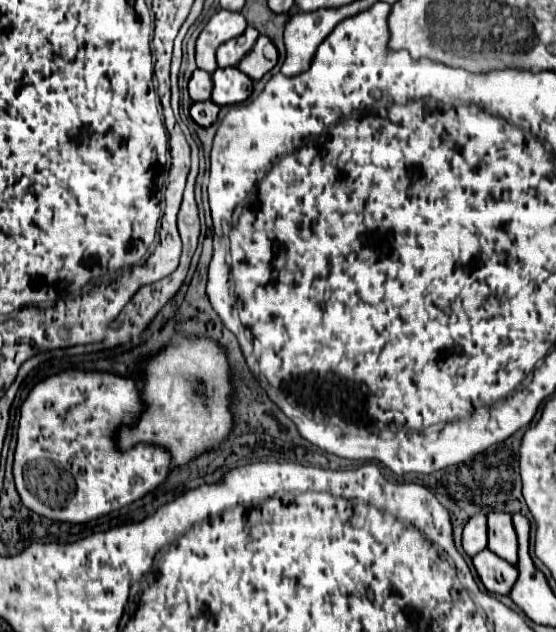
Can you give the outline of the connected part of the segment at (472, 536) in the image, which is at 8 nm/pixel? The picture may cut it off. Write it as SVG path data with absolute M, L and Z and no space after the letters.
M476 514L466 522L462 546L468 556L476 556L486 548L486 514Z

